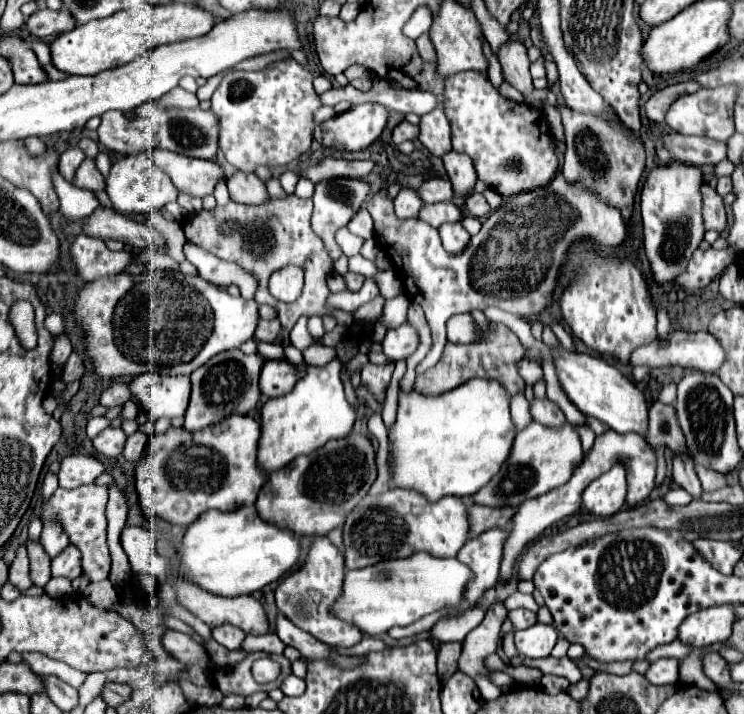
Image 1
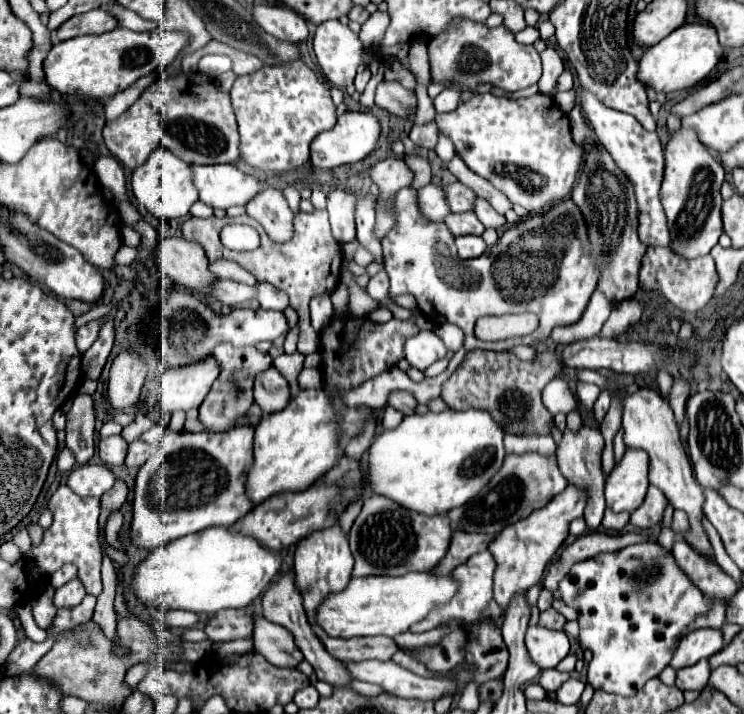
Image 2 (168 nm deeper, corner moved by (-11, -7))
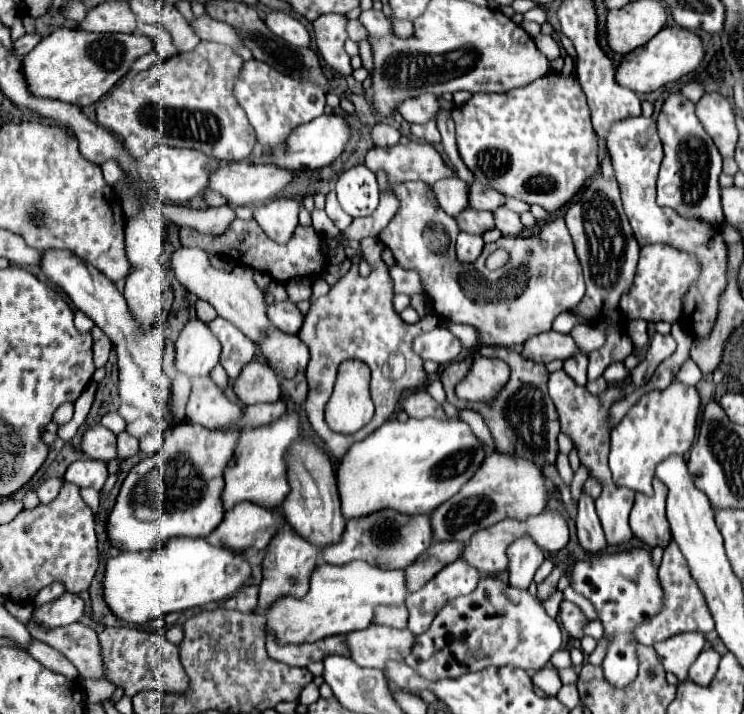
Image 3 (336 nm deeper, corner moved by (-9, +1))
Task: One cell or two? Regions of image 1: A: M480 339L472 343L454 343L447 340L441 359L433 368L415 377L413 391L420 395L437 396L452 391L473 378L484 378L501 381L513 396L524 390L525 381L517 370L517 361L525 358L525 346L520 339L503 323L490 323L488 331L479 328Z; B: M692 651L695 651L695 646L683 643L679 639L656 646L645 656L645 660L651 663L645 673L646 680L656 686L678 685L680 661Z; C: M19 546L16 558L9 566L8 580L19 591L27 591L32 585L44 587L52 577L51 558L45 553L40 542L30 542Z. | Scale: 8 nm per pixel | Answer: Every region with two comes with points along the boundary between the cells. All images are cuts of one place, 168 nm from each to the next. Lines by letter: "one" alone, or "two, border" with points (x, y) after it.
A: one
B: two, border (679, 661), (672, 657), (662, 657), (656, 659), (651, 664)
C: two, border (25, 546), (29, 577), (33, 583)

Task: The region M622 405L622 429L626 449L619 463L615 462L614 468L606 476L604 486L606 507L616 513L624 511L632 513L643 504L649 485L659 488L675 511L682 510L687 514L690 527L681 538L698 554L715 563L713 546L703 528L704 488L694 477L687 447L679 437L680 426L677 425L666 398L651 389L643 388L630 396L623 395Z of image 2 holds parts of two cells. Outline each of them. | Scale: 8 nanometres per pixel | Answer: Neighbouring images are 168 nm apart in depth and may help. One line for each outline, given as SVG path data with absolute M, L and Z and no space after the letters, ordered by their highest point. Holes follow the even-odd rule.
M643 388L630 396L623 395L622 405L622 429L624 430L626 447L643 450L649 455L648 479L650 485L659 488L675 511L682 510L687 514L688 521L690 521L688 531L681 538L687 544L690 544L698 554L715 563L713 546L709 542L705 528L703 528L703 517L705 516L703 511L704 488L694 477L687 447L684 446L679 437L680 426L677 425L673 410L671 410L666 398L651 389Z
M626 447L619 463L606 476L604 495L606 507L613 512L637 510L643 504L648 486L649 455L643 450Z

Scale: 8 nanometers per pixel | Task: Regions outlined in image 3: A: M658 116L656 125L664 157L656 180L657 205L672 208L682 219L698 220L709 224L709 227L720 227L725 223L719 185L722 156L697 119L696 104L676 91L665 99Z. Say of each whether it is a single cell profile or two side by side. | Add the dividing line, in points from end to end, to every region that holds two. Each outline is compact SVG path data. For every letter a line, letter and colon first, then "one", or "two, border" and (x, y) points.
A: one

